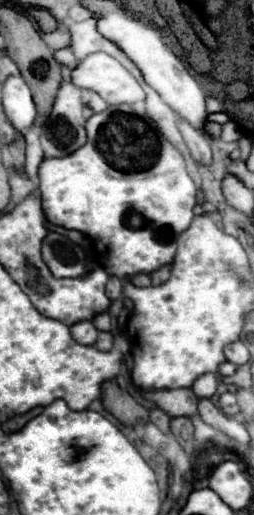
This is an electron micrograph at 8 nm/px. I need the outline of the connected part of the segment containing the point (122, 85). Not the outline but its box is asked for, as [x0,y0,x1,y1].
[72,52,146,104]

